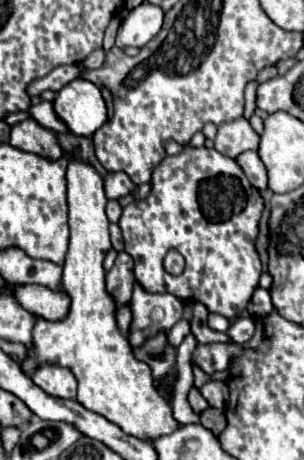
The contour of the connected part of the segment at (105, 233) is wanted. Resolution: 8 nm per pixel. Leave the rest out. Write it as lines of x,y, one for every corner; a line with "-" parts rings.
71,160
67,168
67,202
69,202
69,252
63,264
63,292
71,298
69,312
63,320
49,322
39,318
35,324
35,350
29,352
21,368
35,370
39,364
59,364
71,368
79,382
79,402
135,438
155,438
175,432
179,426
171,414
169,402
153,388
147,364
131,356
127,338
115,324
115,298
105,288
103,258
111,250
109,220
105,216
103,180
93,166

